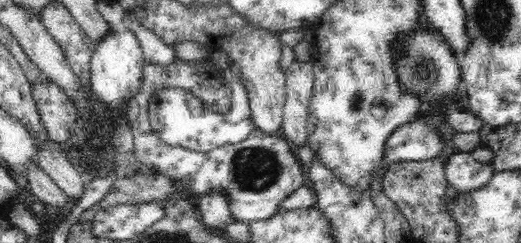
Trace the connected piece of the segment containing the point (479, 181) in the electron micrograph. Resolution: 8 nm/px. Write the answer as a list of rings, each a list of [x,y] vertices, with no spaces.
[[[454,153],[446,163],[448,182],[462,193],[485,187],[496,172],[493,165],[475,160],[471,153]]]

